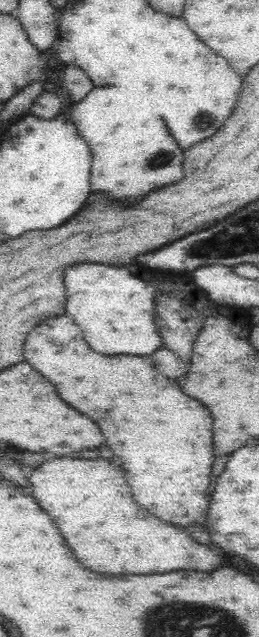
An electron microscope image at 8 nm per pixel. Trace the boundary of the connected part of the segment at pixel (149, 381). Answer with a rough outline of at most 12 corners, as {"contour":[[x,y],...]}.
{"contour":[[68,314],[24,358],[100,424],[140,506],[206,528],[212,416]]}

